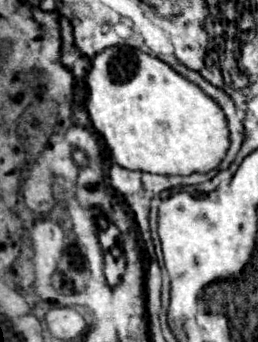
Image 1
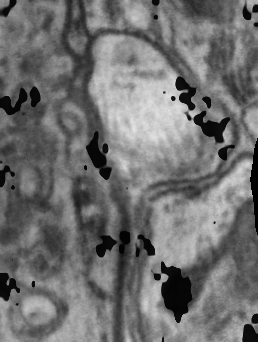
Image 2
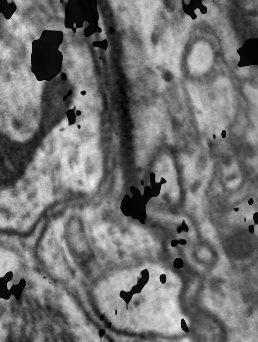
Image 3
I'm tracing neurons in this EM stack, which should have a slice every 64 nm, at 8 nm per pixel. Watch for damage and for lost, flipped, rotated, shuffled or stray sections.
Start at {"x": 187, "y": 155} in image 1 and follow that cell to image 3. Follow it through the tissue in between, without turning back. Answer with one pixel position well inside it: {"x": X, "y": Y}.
{"x": 142, "y": 297}

